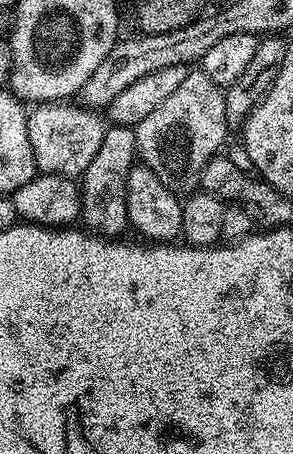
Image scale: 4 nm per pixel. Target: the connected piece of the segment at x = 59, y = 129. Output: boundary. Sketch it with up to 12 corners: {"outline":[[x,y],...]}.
{"outline":[[76,102],[28,112],[45,176],[83,177],[105,117]]}

